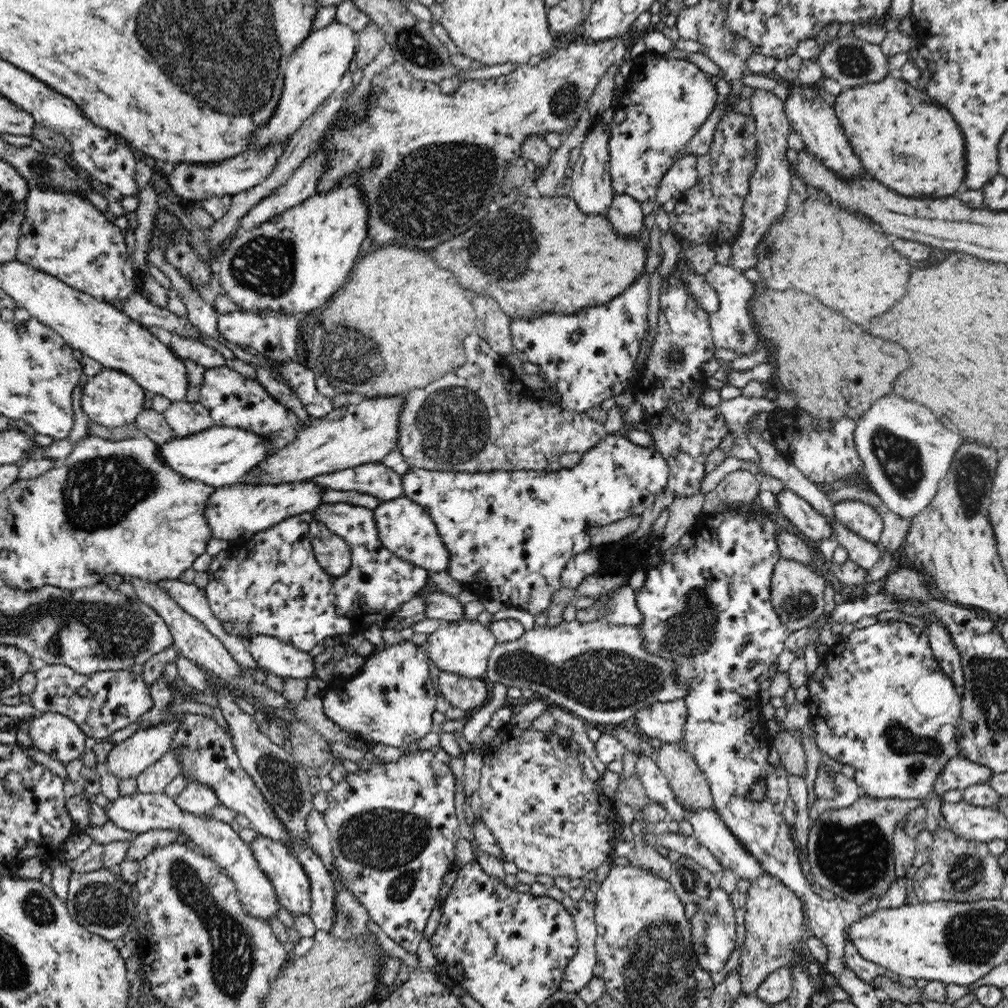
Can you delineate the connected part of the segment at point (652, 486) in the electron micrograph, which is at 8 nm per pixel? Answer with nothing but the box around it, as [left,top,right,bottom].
[401,434,670,616]

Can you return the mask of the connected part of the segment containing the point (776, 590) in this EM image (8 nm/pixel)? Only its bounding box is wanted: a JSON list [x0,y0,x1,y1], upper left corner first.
[770,558,825,632]

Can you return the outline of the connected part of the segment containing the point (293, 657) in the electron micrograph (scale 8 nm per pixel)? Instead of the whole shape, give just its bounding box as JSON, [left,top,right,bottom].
[245,634,316,679]

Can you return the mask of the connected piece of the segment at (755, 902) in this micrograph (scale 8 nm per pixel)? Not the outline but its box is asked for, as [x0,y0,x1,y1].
[738,872,809,994]

